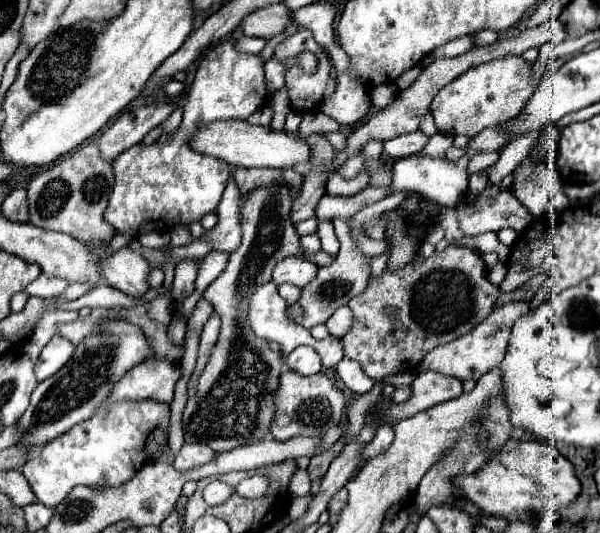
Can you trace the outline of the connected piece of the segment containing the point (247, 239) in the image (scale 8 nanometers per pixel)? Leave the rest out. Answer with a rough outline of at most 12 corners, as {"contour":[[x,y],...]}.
{"contour":[[284,181],[240,207],[240,247],[204,291],[222,327],[186,439],[218,453],[270,437],[282,355],[246,323],[284,257],[318,267]]}

